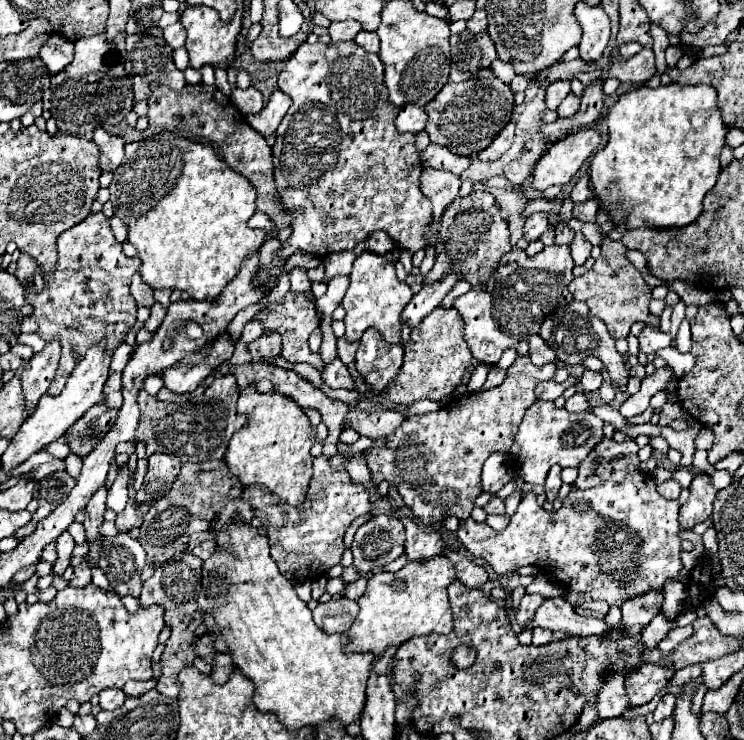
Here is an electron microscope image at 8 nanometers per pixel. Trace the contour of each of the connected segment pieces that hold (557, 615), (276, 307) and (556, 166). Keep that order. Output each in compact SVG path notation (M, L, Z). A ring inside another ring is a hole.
M564 594L556 598L548 598L538 608L536 616L526 628L536 628L536 626L544 626L544 628L572 634L572 636L604 636L604 632L608 632L608 626L604 620L578 614Z
M288 292L282 300L268 304L262 312L258 312L254 318L258 318L264 324L264 330L276 330L282 336L282 356L288 362L306 362L312 364L316 370L324 368L324 362L320 356L314 356L308 348L308 336L318 328L318 312L312 302L312 306L294 306L294 292Z
M592 128L578 130L560 138L538 160L532 176L532 188L546 190L552 184L568 184L584 160L598 148L598 144L600 134Z

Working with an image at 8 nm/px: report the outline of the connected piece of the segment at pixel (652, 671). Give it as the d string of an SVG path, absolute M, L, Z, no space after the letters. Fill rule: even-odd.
M644 664L640 666L640 672L632 672L632 676L626 676L624 686L630 706L636 708L650 702L674 676L674 672L676 670L662 664Z

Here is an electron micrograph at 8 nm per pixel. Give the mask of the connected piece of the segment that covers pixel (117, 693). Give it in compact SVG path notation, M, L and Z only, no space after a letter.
M108 688L108 690L100 692L98 698L100 698L100 708L102 710L112 710L112 708L122 706L126 694L122 690L118 690L118 688Z

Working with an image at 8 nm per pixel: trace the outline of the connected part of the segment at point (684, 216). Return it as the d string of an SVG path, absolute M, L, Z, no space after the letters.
M668 84L658 88L640 86L612 106L606 116L608 144L596 152L590 164L590 186L600 204L600 212L608 216L618 232L632 228L684 228L702 212L702 200L714 188L720 174L720 150L728 128L716 108L716 90L712 86L680 86Z

